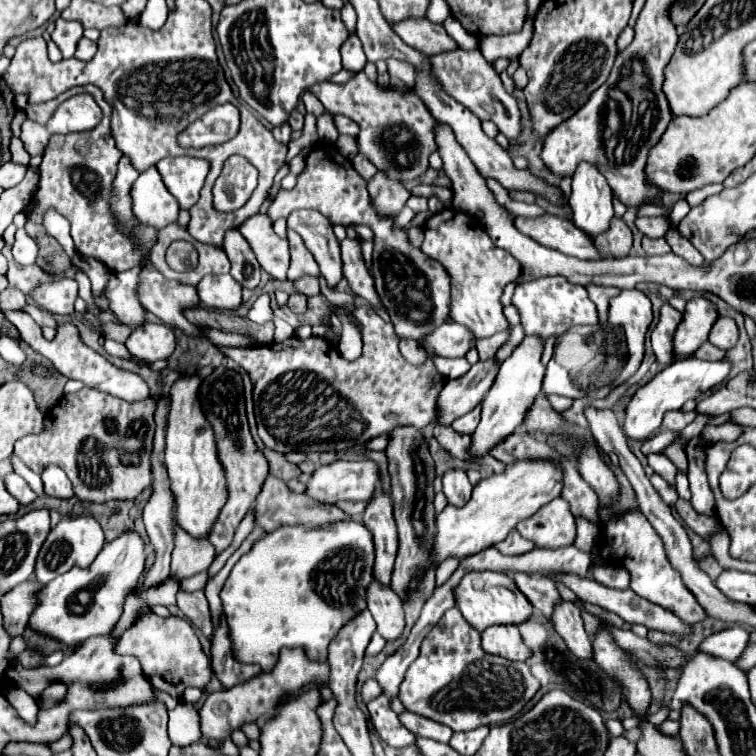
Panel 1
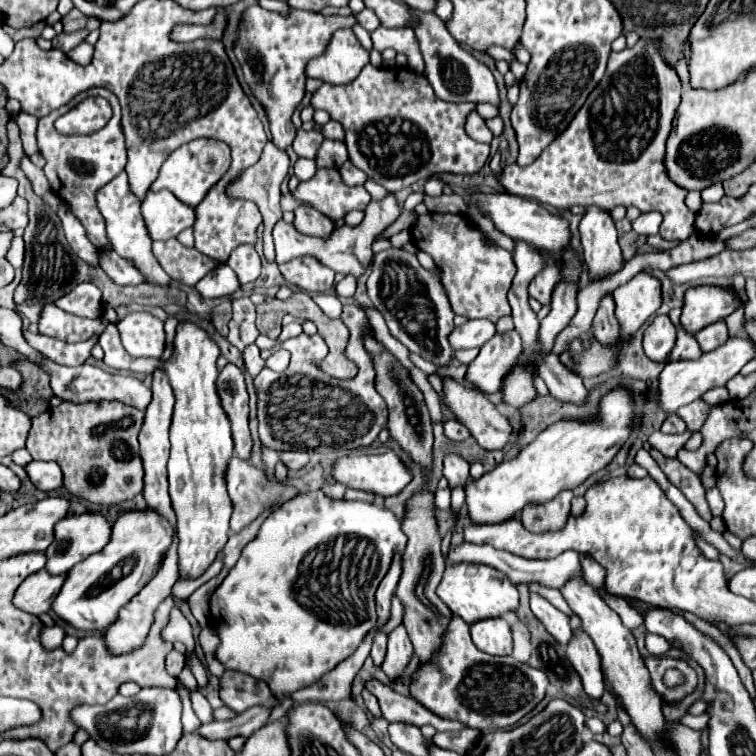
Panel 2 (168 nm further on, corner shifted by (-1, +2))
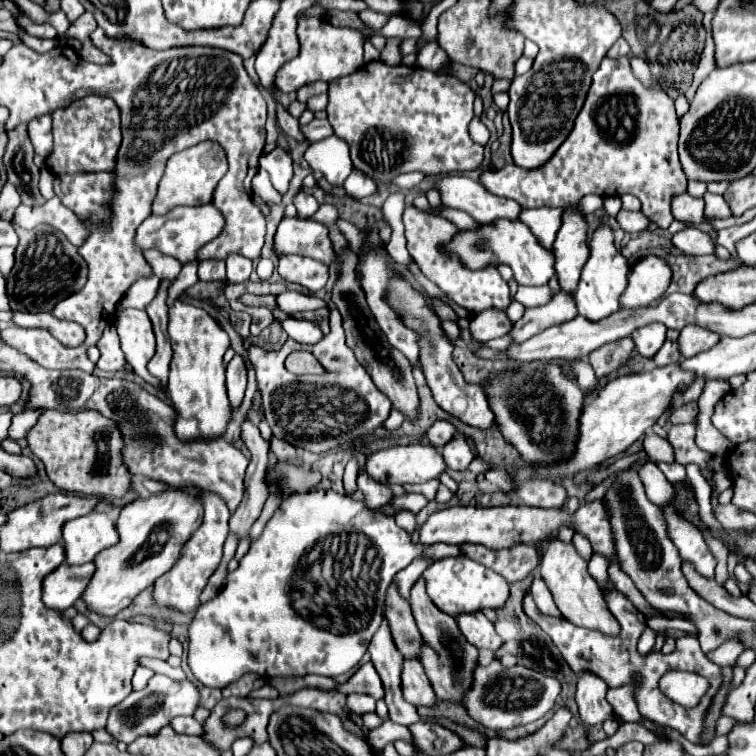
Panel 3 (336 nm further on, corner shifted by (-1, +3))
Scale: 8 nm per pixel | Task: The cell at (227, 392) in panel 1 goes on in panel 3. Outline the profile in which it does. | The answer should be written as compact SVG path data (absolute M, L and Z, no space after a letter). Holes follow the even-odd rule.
M234 355L232 361L226 365L226 389L230 405L238 407L246 389L246 365L240 355Z

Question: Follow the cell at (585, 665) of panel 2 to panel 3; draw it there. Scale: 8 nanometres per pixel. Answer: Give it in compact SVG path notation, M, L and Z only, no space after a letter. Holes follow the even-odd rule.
M584 673L584 677L578 677L576 705L578 705L580 723L586 733L592 725L604 723L606 719L612 717L612 707L606 701L606 691L608 687L604 685L604 681L588 677L588 673Z

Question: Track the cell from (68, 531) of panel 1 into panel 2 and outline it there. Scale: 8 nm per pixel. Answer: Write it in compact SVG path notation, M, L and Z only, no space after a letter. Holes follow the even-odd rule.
M84 512L84 514L74 514L74 516L66 516L62 518L56 526L54 526L54 540L46 550L46 570L50 574L64 574L68 572L74 564L82 562L84 558L88 558L90 554L96 554L102 550L102 546L106 546L110 540L110 524L108 520L98 514L98 512Z

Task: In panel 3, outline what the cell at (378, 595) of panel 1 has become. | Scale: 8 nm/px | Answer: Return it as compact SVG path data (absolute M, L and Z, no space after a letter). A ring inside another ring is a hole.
M404 661L402 685L404 685L404 699L414 707L434 707L438 703L436 693L420 661Z

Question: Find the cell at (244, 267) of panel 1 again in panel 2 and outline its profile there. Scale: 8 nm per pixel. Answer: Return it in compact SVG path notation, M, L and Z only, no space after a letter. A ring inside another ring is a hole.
M240 244L232 250L226 264L236 272L240 284L250 284L260 276L260 256L250 244Z

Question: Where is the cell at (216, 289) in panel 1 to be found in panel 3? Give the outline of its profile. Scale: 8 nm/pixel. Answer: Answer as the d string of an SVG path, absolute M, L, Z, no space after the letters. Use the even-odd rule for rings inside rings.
M204 259L198 263L198 279L200 281L224 281L226 265L218 259Z

